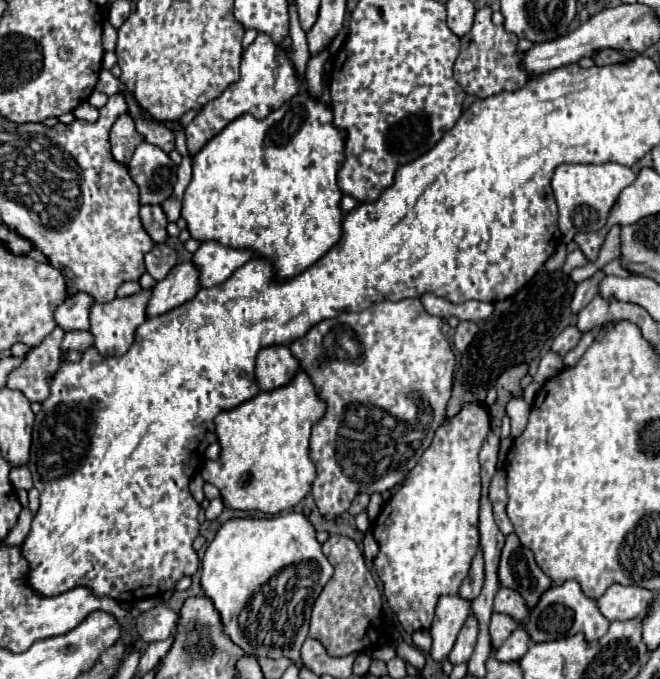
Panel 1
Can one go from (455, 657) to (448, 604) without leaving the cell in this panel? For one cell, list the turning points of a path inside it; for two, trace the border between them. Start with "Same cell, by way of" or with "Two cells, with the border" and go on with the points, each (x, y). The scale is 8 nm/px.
Two cells, with the border (448, 658), (467, 617), (472, 612)

